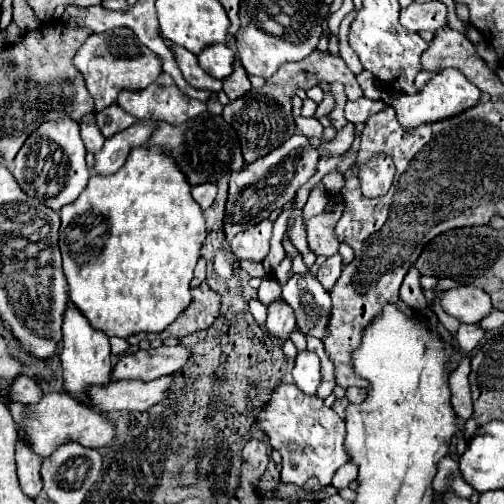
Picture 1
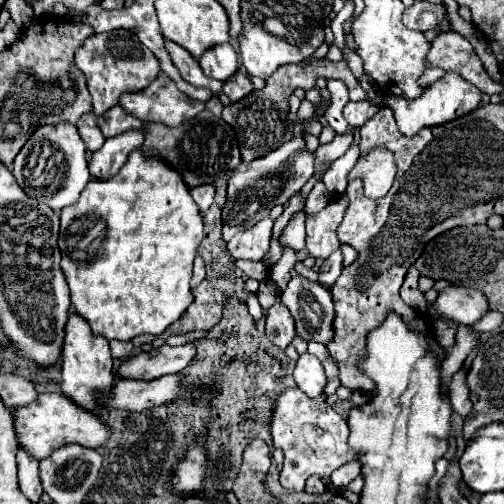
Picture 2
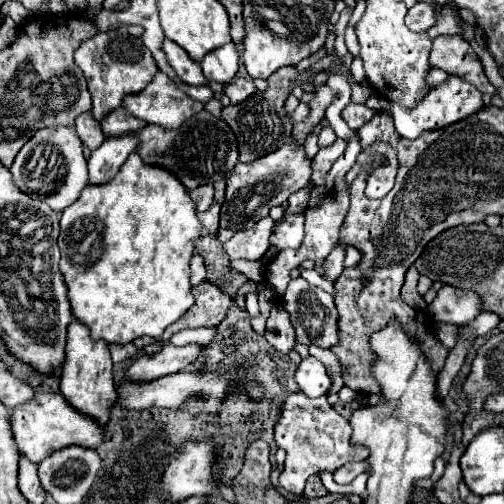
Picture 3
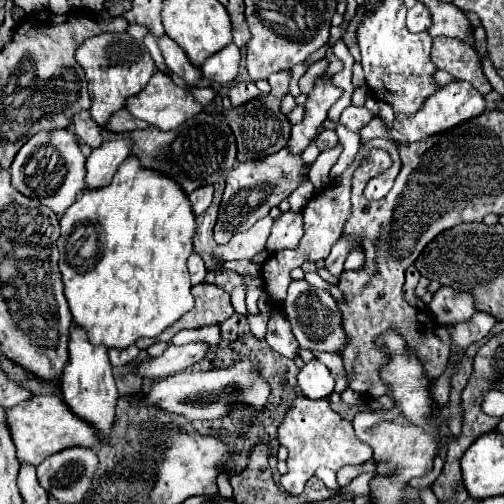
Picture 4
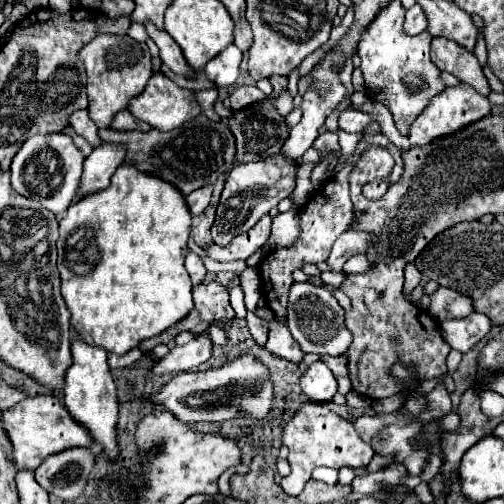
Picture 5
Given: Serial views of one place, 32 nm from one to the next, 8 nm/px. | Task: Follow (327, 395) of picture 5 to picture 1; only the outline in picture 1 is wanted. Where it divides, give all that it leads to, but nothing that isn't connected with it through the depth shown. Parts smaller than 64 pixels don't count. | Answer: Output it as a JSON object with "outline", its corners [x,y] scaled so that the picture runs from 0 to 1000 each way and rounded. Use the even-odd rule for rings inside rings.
{"outline":[[[599,694],[587,706],[587,726],[579,734],[587,766],[607,778],[611,786],[623,786],[631,762],[635,762],[635,710],[623,706],[615,694]]]}

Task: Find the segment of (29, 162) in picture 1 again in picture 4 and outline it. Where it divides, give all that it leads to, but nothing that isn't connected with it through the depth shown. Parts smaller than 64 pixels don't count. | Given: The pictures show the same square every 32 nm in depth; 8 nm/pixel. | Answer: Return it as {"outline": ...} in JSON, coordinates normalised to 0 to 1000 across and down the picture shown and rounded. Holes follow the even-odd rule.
{"outline":[[[143,254],[87,258],[87,262],[67,266],[40,294],[40,302],[32,306],[20,329],[20,345],[24,345],[24,365],[28,373],[36,373],[40,385],[63,397],[75,397],[79,405],[123,425],[139,405],[151,401],[151,393],[167,377],[171,313],[159,298],[159,286]]]}

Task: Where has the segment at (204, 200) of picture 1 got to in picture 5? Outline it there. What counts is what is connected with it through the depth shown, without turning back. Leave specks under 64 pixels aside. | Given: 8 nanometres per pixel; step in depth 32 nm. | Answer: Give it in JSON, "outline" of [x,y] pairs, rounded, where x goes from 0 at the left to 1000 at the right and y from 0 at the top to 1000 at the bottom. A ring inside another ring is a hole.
{"outline":[[[405,369],[405,373],[393,373],[389,381],[373,385],[369,389],[369,401],[377,409],[381,429],[397,429],[413,413],[417,393],[421,393],[421,369]]]}

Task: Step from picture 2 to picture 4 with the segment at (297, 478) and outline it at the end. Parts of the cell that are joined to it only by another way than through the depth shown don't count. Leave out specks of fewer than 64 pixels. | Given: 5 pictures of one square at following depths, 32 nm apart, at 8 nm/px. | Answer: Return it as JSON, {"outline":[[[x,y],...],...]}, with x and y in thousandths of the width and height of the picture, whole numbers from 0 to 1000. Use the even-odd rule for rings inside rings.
{"outline":[[[607,786],[579,790],[579,802],[567,817],[563,837],[552,845],[552,877],[571,893],[571,937],[556,944],[556,964],[579,980],[591,984],[603,972],[603,960],[631,929],[655,929],[675,933],[683,921],[718,921],[738,909],[738,889],[730,881],[714,881],[714,873],[702,869],[702,849],[690,833],[683,833],[671,817],[655,810],[651,794],[615,794]]]}

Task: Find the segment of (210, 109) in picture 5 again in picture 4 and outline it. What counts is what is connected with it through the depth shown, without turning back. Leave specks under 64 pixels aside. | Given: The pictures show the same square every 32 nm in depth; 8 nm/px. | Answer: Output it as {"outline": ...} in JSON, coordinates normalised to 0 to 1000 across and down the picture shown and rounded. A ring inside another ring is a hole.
{"outline":[[[373,175],[373,183],[377,183],[401,210],[413,210],[413,206],[425,198],[425,190],[429,190],[429,183],[425,183],[421,175]]]}

